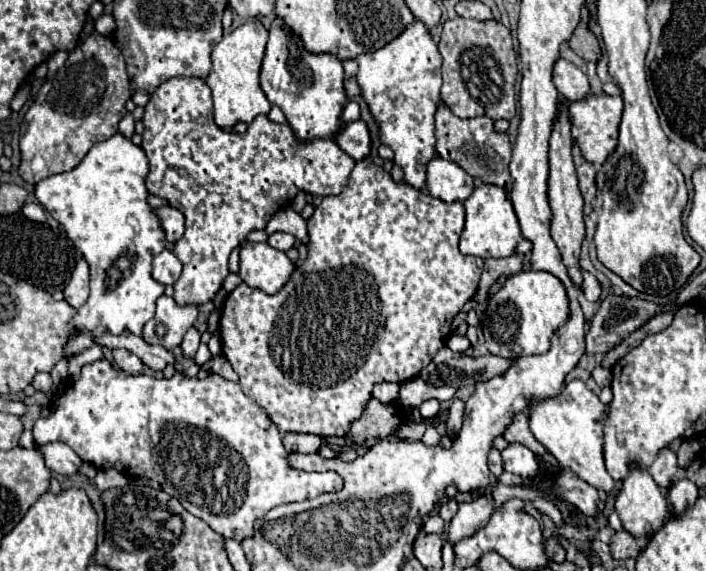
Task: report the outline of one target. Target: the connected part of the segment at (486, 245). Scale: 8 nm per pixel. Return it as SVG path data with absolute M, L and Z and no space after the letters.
M496 185L476 187L474 193L464 201L466 207L466 225L460 237L460 251L464 255L476 255L482 259L488 257L510 257L516 253L516 245L522 239L522 231L508 199L506 191Z

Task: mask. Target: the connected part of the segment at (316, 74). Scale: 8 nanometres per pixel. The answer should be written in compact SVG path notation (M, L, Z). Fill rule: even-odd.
M280 19L272 23L260 71L260 85L268 101L282 109L298 141L334 139L342 131L344 123L340 121L340 115L348 101L342 81L344 81L344 67L338 57L308 53L300 45L298 37L286 33Z

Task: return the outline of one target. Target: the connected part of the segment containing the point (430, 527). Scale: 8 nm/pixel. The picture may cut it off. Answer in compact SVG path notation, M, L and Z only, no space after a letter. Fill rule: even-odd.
M434 515L434 517L428 517L428 521L424 523L424 533L440 535L444 531L444 527L446 527L446 523L438 515Z

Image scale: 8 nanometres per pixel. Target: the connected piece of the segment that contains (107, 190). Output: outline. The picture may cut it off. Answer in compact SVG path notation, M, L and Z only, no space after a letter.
M116 133L110 139L96 143L74 169L52 175L40 181L34 189L36 199L56 221L64 225L68 239L90 265L90 297L78 309L78 315L72 321L72 325L76 325L80 333L76 335L76 341L70 341L68 349L64 349L66 357L88 349L94 343L94 337L104 333L104 329L110 329L114 335L120 335L124 331L142 335L144 323L154 317L154 305L156 299L164 293L164 285L152 277L152 259L154 255L164 251L166 235L158 215L148 205L148 189L144 185L146 175L148 159L142 147L136 147L128 137Z

